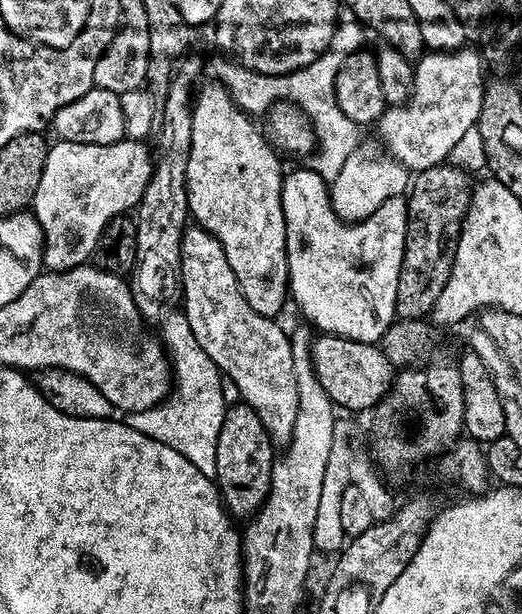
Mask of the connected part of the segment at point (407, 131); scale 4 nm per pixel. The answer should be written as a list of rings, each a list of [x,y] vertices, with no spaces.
[[[464,48],[450,54],[424,53],[414,65],[413,99],[405,104],[388,105],[375,126],[391,158],[415,174],[444,163],[467,130],[476,127],[487,83],[486,77],[483,78],[483,67],[484,61],[476,49]]]

